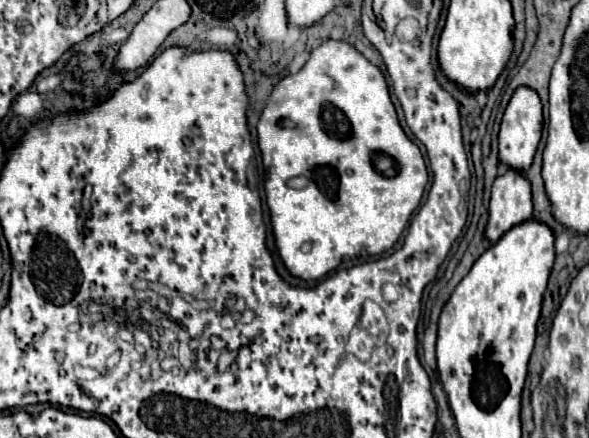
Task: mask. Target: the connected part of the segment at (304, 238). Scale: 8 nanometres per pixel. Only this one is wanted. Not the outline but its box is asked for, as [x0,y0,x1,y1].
[257,41,429,281]

